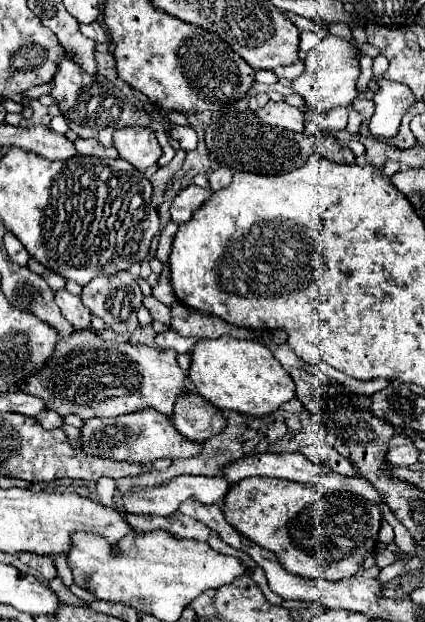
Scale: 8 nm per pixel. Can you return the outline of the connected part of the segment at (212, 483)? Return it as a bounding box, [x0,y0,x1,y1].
[120,475,230,515]

